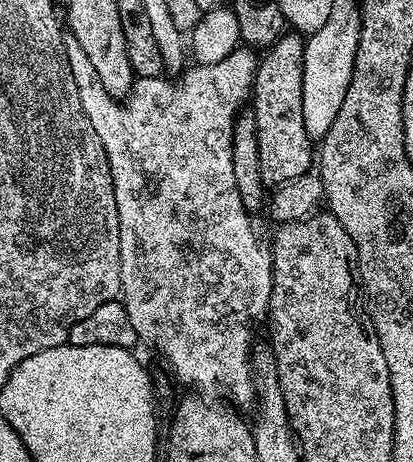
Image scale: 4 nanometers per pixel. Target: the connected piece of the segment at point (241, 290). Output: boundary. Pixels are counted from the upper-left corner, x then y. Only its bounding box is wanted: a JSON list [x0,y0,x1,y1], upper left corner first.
[64,34,272,405]

